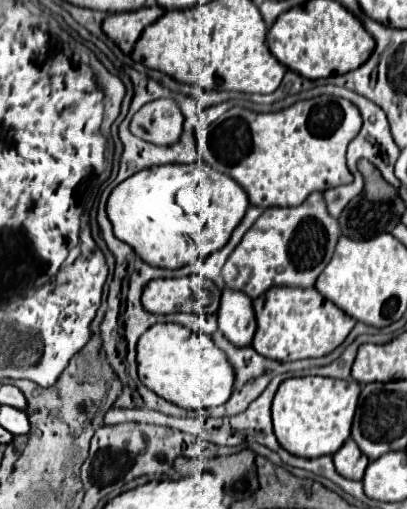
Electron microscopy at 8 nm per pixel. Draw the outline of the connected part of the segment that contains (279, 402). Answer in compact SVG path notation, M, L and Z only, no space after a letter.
M322 376L284 380L272 402L272 424L280 446L290 454L304 458L334 454L350 436L358 394L360 386L354 380L334 380Z

